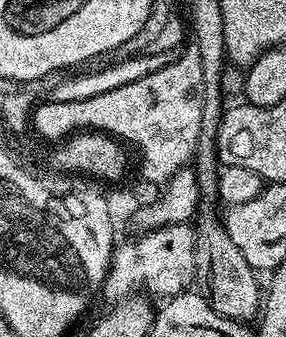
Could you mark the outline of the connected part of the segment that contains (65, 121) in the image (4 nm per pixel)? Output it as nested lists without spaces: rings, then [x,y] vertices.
[[[192,45],[186,48],[187,51],[182,56],[179,54],[170,64],[119,88],[85,97],[84,100],[55,102],[53,107],[42,103],[42,111],[38,112],[38,127],[46,135],[62,134],[70,127],[93,129],[131,148],[134,146],[143,159],[141,174],[144,179],[165,185],[181,167],[193,160],[202,128],[204,69],[200,65],[198,50]]]

